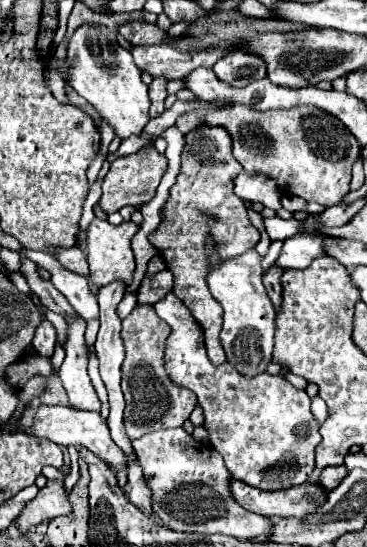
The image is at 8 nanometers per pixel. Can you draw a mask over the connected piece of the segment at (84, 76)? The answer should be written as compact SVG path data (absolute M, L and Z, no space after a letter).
M100 24L78 26L66 44L66 58L70 64L68 84L104 116L104 120L116 130L116 136L128 138L132 134L142 134L150 120L148 86L142 84L130 50L118 44L118 34Z

